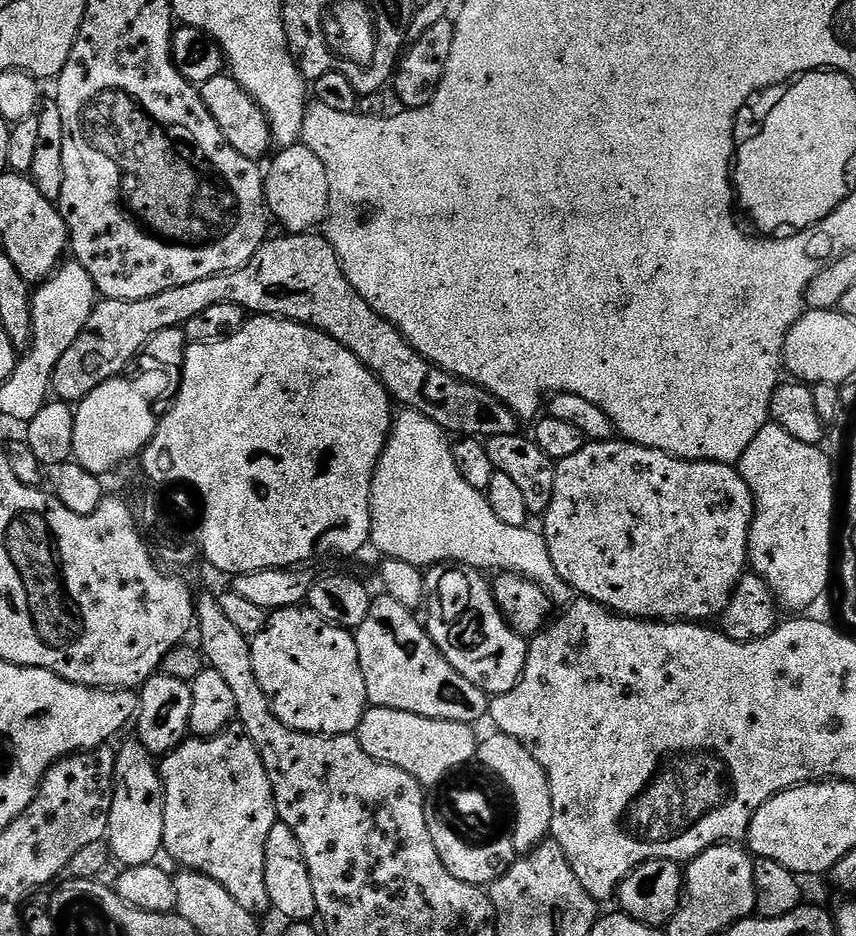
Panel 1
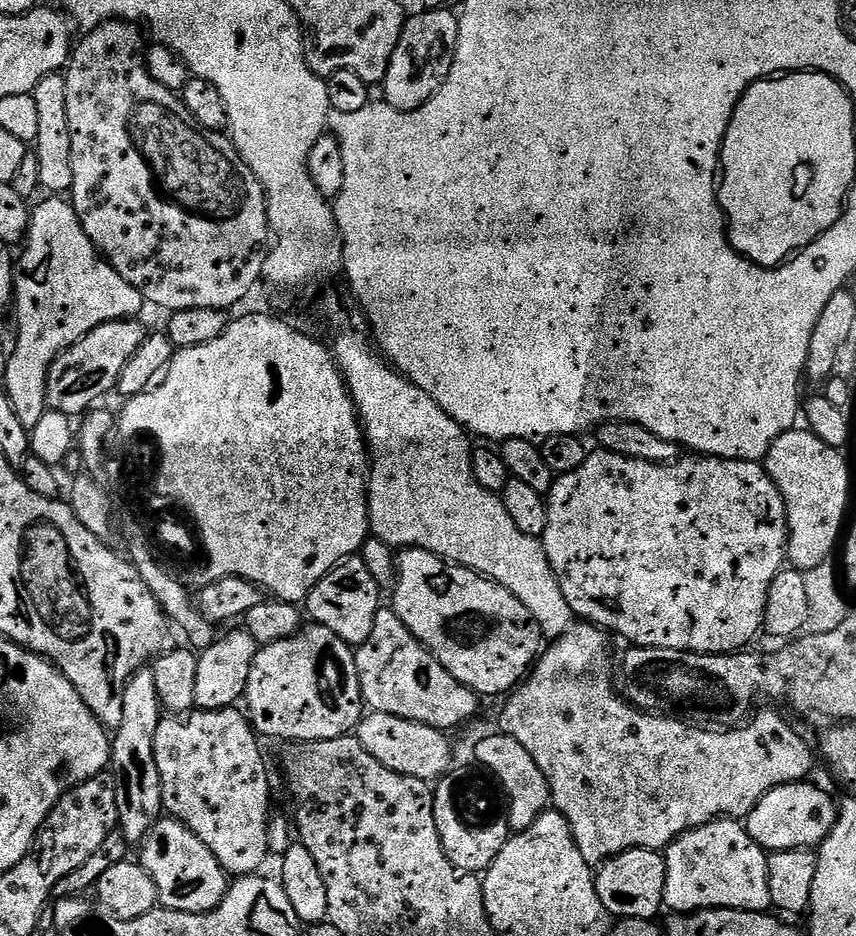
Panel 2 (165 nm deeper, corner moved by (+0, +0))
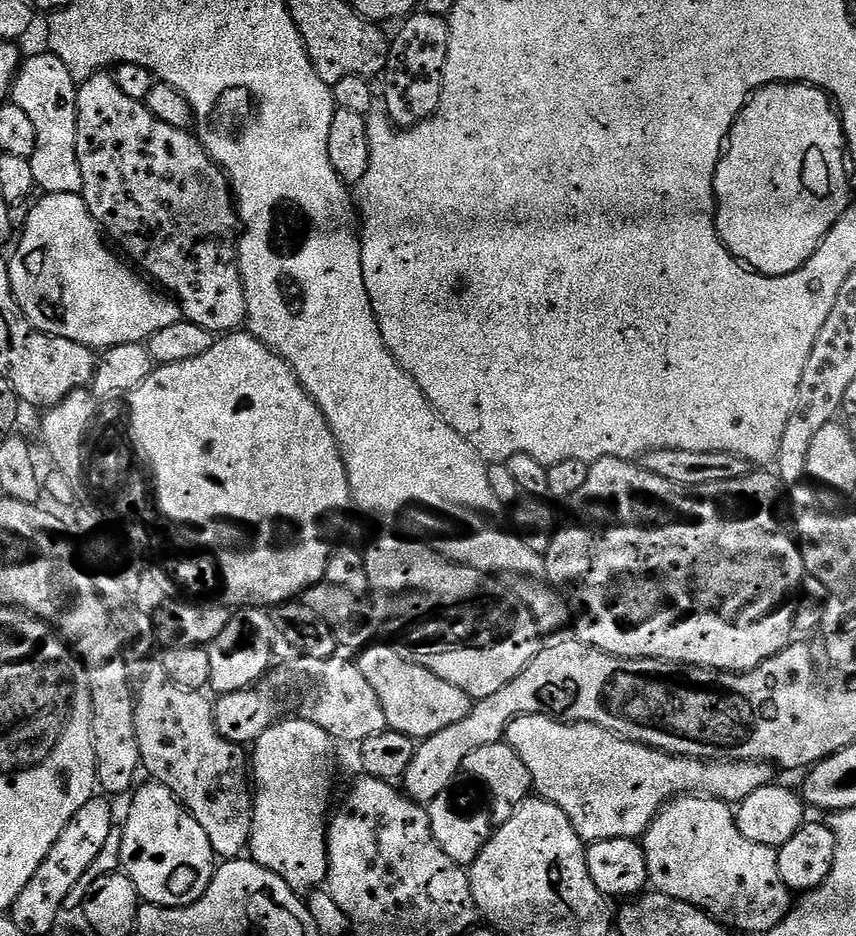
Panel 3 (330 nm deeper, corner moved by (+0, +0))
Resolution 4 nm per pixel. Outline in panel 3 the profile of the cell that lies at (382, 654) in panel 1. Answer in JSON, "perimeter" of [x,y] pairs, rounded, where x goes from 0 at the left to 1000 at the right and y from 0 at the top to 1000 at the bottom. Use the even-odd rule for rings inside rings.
{"perimeter":[[[447,687],[431,688],[419,698],[418,708],[428,729],[432,729],[437,741],[442,741],[442,750],[446,750],[457,781],[468,782],[489,793],[512,784],[512,780],[521,780],[521,776],[530,776],[530,771],[540,771],[540,767],[549,763],[551,745],[512,724],[512,720],[502,720],[502,716],[474,707],[457,687]]]}

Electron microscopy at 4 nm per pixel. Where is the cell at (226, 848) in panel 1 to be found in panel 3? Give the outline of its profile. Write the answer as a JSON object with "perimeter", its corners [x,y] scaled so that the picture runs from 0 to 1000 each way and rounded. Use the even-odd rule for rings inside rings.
{"perimeter":[[[190,708],[182,710],[165,724],[158,736],[159,783],[161,801],[167,824],[174,825],[183,838],[194,840],[210,854],[215,864],[229,875],[231,882],[241,887],[245,904],[257,917],[280,917],[290,906],[294,893],[294,861],[297,842],[292,837],[292,808],[282,796],[259,788],[252,775],[252,757],[249,749],[238,745],[237,738],[217,733],[208,733],[199,720],[194,720]]]}

